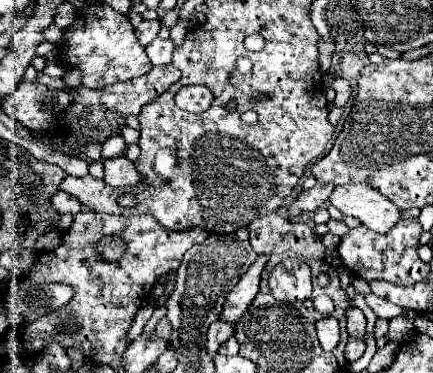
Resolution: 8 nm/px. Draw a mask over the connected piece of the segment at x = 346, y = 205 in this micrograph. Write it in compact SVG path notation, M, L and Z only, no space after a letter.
M364 182L336 186L330 204L334 204L344 216L354 216L366 228L380 234L386 234L402 218L402 210L396 208L392 200Z

